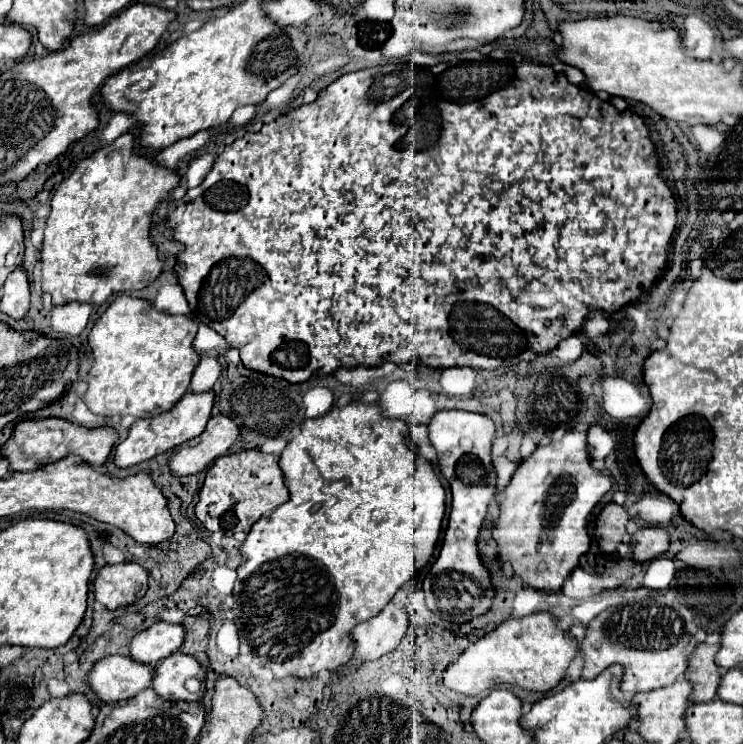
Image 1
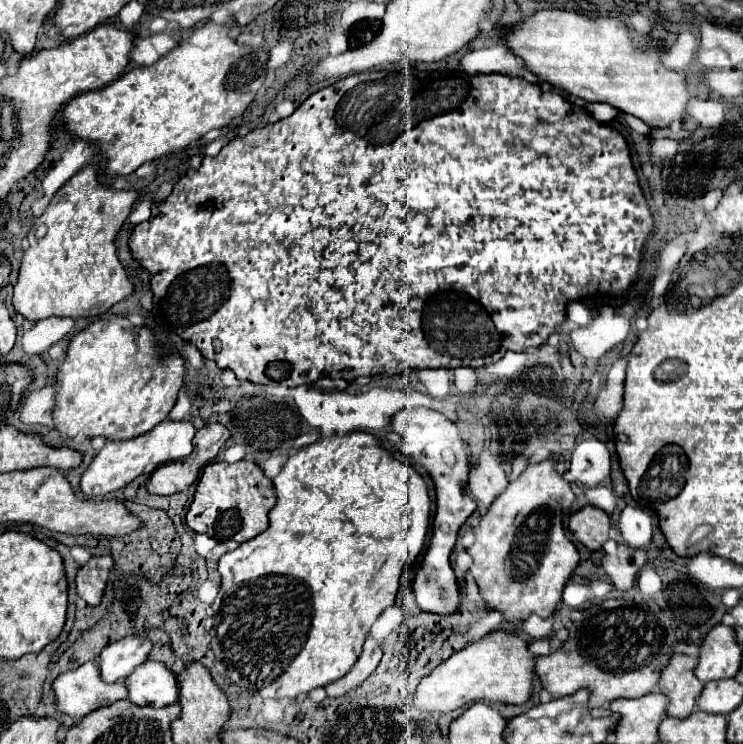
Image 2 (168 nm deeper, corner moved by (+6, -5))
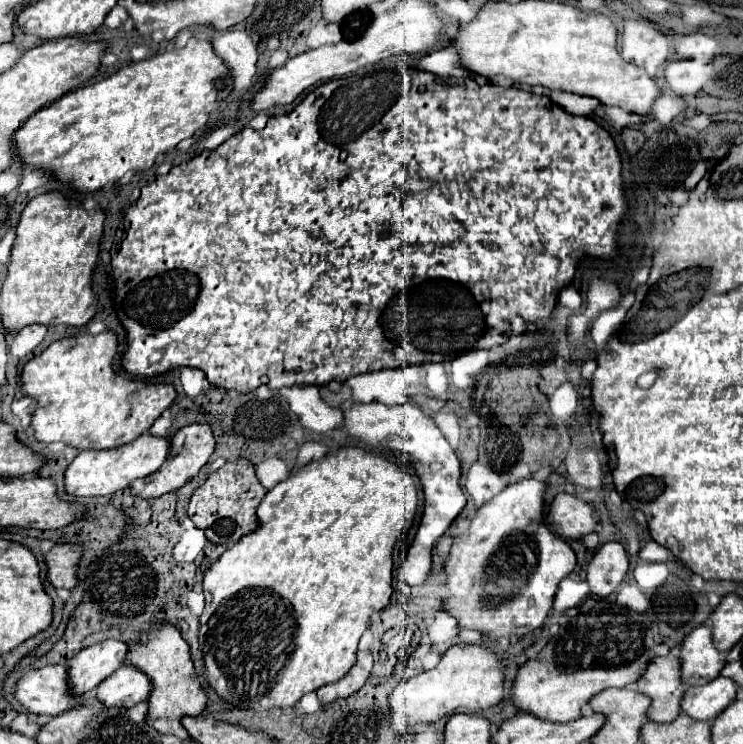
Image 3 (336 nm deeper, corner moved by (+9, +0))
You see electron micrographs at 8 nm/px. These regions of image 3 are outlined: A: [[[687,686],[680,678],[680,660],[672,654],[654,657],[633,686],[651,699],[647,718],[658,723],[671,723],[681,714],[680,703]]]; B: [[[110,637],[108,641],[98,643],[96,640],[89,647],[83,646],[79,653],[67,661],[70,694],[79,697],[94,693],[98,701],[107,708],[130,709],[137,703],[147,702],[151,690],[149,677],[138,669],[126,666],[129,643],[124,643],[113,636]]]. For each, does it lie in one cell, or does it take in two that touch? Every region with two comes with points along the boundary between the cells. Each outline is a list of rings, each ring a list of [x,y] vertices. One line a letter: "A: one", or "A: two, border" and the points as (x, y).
A: one
B: two, border (124, 664), (110, 674), (94, 692)

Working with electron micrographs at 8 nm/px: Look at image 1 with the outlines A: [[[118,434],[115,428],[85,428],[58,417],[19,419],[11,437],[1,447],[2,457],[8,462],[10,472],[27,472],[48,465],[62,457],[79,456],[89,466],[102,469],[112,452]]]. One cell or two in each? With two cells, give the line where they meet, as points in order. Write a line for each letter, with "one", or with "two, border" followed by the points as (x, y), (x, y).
A: one

